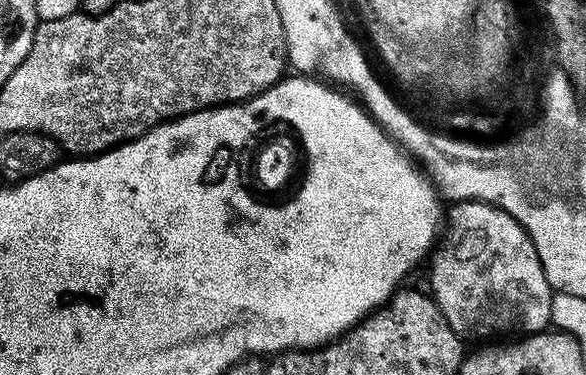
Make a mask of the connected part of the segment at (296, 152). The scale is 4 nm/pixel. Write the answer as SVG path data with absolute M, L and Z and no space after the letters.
M265 119L247 126L232 149L232 161L238 163L240 189L254 196L257 207L267 207L270 211L290 207L290 203L306 191L306 179L310 179L310 147L306 147L306 135L302 135L298 123L290 123L290 119Z

